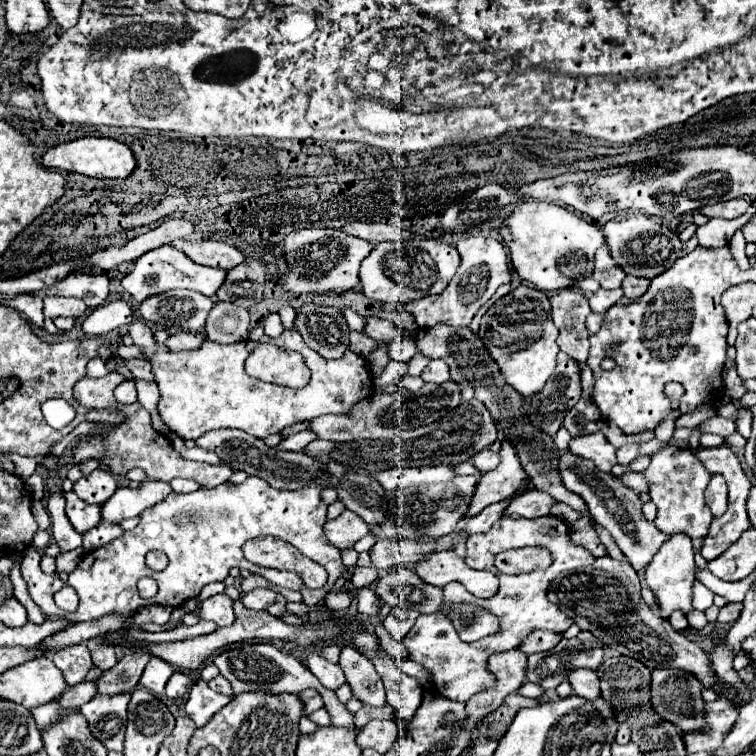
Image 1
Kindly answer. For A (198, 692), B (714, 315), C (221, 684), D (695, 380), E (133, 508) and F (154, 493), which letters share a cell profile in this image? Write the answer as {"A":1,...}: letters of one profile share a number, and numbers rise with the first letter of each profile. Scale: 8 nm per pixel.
{"A":1,"B":2,"C":3,"D":2,"E":4,"F":4}

